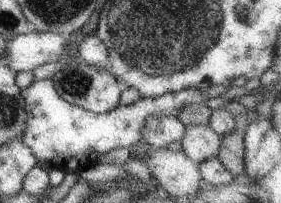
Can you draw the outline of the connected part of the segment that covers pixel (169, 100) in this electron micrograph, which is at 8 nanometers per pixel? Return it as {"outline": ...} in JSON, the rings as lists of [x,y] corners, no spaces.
{"outline":[[[51,79],[34,80],[29,87],[21,90],[21,97],[26,101],[26,127],[19,138],[31,149],[37,160],[48,161],[53,168],[76,174],[97,164],[99,155],[118,147],[131,149],[137,146],[142,139],[144,119],[150,115],[178,116],[185,106],[204,104],[210,99],[204,90],[186,89],[166,93],[158,98],[141,98],[127,107],[119,104],[104,114],[94,114],[81,106],[67,103],[57,93]]]}

